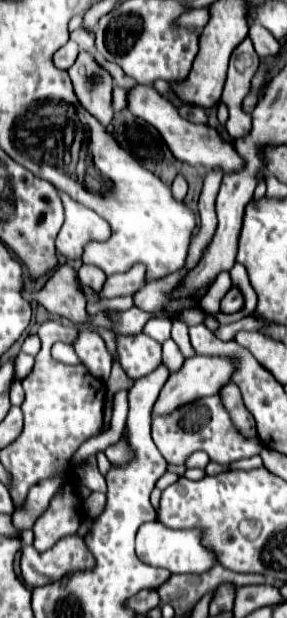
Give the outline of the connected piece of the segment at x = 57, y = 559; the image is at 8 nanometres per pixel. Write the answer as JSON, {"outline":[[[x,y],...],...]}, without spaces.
{"outline":[[[78,534],[60,538],[46,552],[38,552],[34,546],[24,546],[20,560],[22,580],[28,588],[48,584],[56,578],[62,578],[70,570],[84,570],[84,566],[90,564],[92,556]]]}

